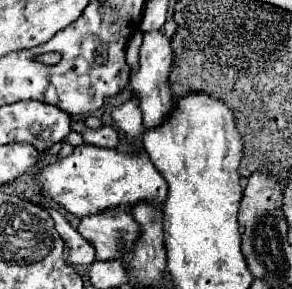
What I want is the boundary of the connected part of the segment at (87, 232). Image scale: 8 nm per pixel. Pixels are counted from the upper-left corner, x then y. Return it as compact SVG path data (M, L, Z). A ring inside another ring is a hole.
M108 208L100 214L84 216L78 232L96 248L96 260L120 258L122 252L118 240L124 240L128 250L132 250L134 238L138 238L138 226L134 226L134 218L130 218L130 214L122 208Z

